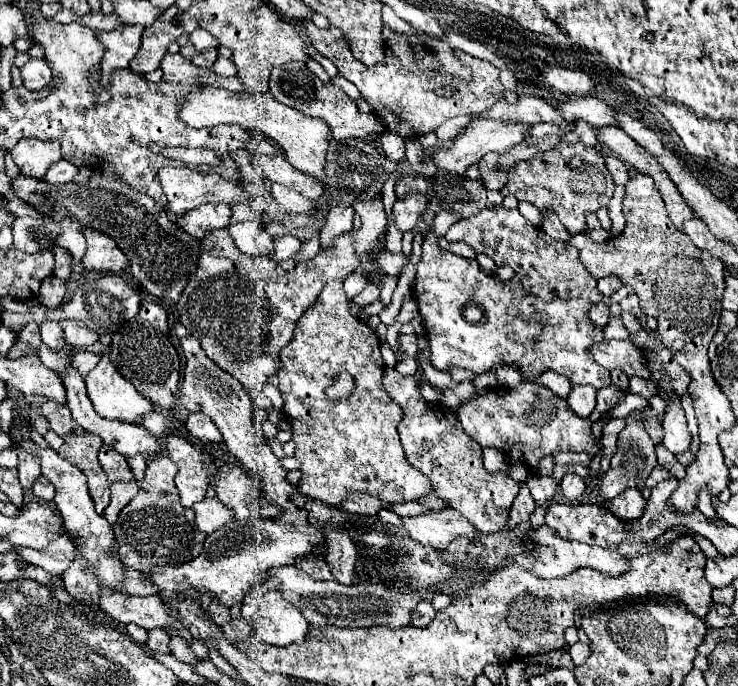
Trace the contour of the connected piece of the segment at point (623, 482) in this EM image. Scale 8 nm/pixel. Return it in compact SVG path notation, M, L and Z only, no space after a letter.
M633 411L633 413L627 415L627 427L619 433L617 453L611 459L611 467L609 467L609 471L601 479L601 485L599 485L599 497L601 497L601 501L609 501L611 497L623 493L627 487L637 487L639 483L643 483L651 475L651 471L653 471L655 465L657 465L655 443L651 441L649 433L643 427L641 413Z

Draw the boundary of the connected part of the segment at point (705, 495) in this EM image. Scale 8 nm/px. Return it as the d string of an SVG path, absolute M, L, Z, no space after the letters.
M705 487L705 489L701 489L699 491L699 497L697 497L697 507L699 507L699 511L705 515L705 517L717 517L717 513L715 513L715 509L713 509L713 503L711 503L711 491Z

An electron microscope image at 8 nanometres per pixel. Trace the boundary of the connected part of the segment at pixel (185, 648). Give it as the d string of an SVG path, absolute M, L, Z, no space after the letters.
M171 637L169 641L169 649L171 649L171 655L175 655L175 659L179 659L181 663L189 663L189 665L197 665L201 659L195 657L191 651L189 651L189 645L185 639L181 637Z

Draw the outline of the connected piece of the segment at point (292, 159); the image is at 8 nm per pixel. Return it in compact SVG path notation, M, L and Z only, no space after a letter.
M203 87L197 93L191 93L187 101L183 103L183 109L179 113L179 119L185 121L191 127L213 127L219 123L227 125L241 125L245 129L255 129L271 139L275 139L283 151L287 161L299 169L301 173L307 173L315 181L319 181L323 187L327 187L327 175L325 175L325 155L329 151L329 139L331 131L327 129L325 121L307 117L299 113L297 109L291 109L279 101L275 101L269 93L255 95L255 93L233 93L227 89L215 89L215 87Z

